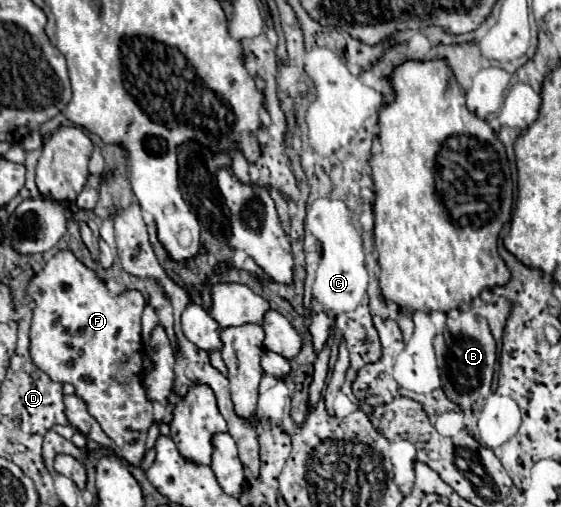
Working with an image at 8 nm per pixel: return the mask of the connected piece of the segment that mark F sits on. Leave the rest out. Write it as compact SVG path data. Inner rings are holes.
M62 249L58 251L36 275L32 275L30 283L28 283L28 295L34 299L34 315L32 315L32 323L30 323L30 357L34 361L34 365L44 371L52 381L56 383L70 383L74 385L74 393L86 403L88 407L88 413L100 423L100 427L104 429L104 433L116 443L118 447L118 453L128 461L132 463L134 467L140 467L142 459L144 459L144 453L146 453L146 435L148 435L148 429L154 421L154 415L152 415L152 401L146 397L146 391L144 391L144 385L142 385L142 353L144 353L144 345L142 345L142 323L140 323L140 317L142 317L142 311L146 307L146 299L140 291L122 291L118 295L112 295L106 287L106 283L102 279L98 279L98 275L86 267L72 251L68 249Z

